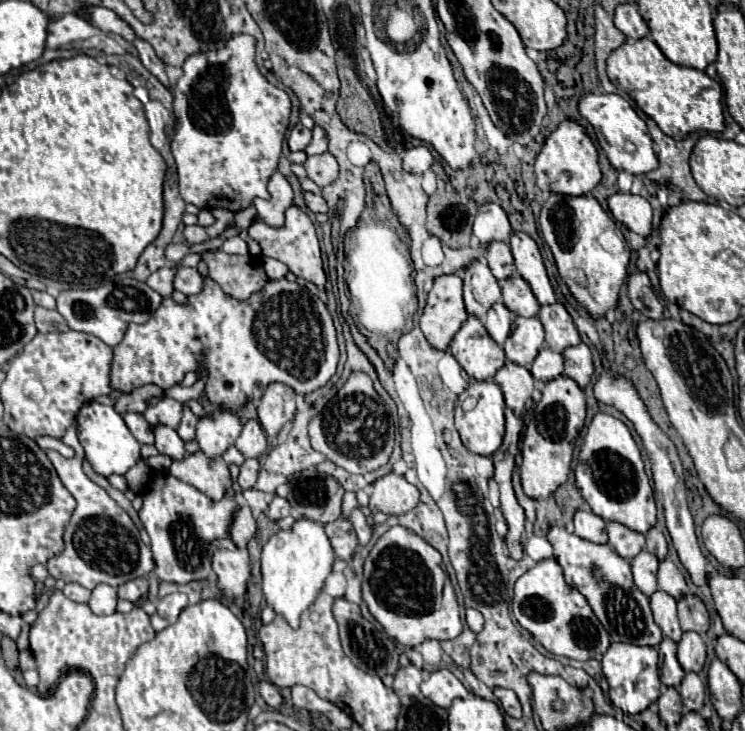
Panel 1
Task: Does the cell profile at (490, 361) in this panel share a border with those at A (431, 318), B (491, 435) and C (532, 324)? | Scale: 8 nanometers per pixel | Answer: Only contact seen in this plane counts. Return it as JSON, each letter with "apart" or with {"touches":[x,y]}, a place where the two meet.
{"A":{"touches":[457,331]},"B":{"touches":[481,380]},"C":{"touches":[504,352]}}

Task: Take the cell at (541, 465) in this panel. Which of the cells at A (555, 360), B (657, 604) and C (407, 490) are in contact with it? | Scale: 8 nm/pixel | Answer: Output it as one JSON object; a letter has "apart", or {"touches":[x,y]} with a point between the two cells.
{"A":{"touches":[554,378]},"B":"apart","C":"apart"}

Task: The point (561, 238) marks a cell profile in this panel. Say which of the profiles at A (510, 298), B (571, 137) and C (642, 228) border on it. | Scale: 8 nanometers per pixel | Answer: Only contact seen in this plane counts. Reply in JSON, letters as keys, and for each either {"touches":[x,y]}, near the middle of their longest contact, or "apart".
{"A":"apart","B":{"touches":[567,194]},"C":{"touches":[612,216]}}

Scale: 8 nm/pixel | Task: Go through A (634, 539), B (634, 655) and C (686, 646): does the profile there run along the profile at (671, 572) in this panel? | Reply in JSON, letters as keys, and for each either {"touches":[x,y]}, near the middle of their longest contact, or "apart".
{"A":"apart","B":"apart","C":"apart"}

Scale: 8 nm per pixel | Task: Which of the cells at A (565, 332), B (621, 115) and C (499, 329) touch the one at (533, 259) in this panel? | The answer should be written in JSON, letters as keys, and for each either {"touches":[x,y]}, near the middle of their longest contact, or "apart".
{"A":{"touches":[549,303]},"B":"apart","C":"apart"}

